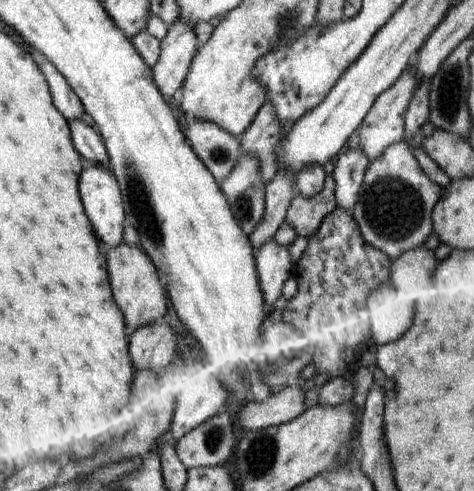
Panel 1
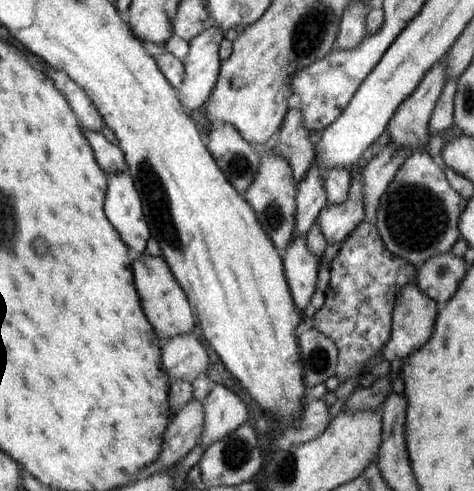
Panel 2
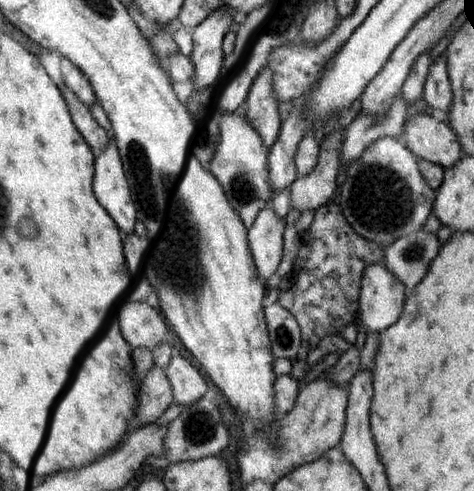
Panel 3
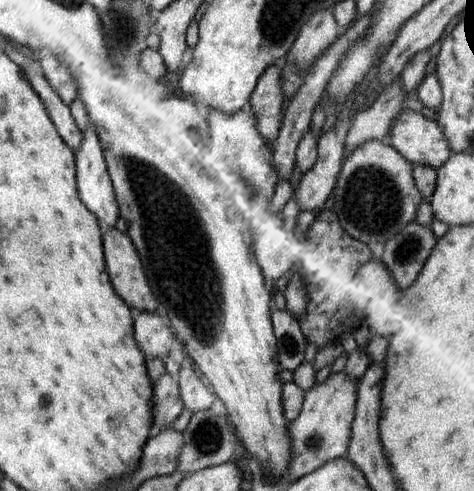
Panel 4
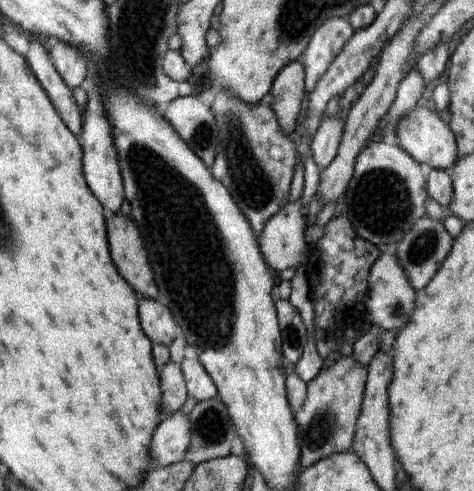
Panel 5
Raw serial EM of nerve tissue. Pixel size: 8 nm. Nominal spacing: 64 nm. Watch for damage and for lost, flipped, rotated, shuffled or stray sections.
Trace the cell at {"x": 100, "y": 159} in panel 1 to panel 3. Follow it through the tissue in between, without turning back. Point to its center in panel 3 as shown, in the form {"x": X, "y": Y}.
{"x": 94, "y": 134}

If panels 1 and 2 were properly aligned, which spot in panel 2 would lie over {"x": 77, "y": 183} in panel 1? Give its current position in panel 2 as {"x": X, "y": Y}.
{"x": 103, "y": 202}

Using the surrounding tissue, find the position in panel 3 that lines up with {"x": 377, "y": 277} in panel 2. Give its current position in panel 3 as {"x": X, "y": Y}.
{"x": 344, "y": 258}

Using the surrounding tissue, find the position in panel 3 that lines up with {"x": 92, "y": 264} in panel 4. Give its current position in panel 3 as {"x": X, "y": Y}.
{"x": 113, "y": 263}

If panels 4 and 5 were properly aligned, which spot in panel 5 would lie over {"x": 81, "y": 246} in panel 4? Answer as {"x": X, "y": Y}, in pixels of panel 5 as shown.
{"x": 87, "y": 238}

